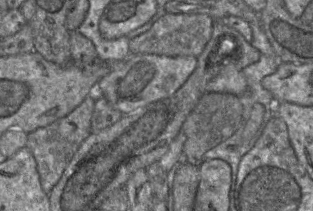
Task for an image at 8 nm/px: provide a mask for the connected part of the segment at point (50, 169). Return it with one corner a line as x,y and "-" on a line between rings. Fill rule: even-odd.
97,93
88,95
66,116
28,133
26,146
31,150
36,160
40,183
46,193
49,193
58,182
74,153
92,133
91,119
96,98

